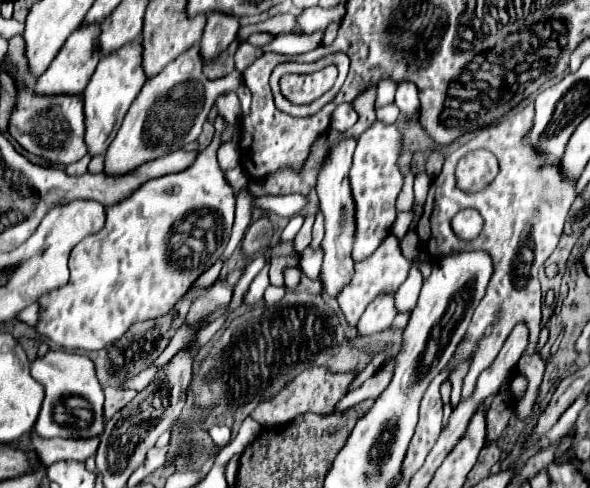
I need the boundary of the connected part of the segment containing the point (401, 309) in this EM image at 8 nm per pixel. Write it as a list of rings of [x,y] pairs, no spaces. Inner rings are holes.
[[[413,263],[411,275],[409,275],[407,281],[401,285],[401,289],[395,293],[395,309],[397,309],[397,313],[411,313],[411,311],[415,309],[421,283],[423,283],[423,277],[421,277],[417,265]]]

